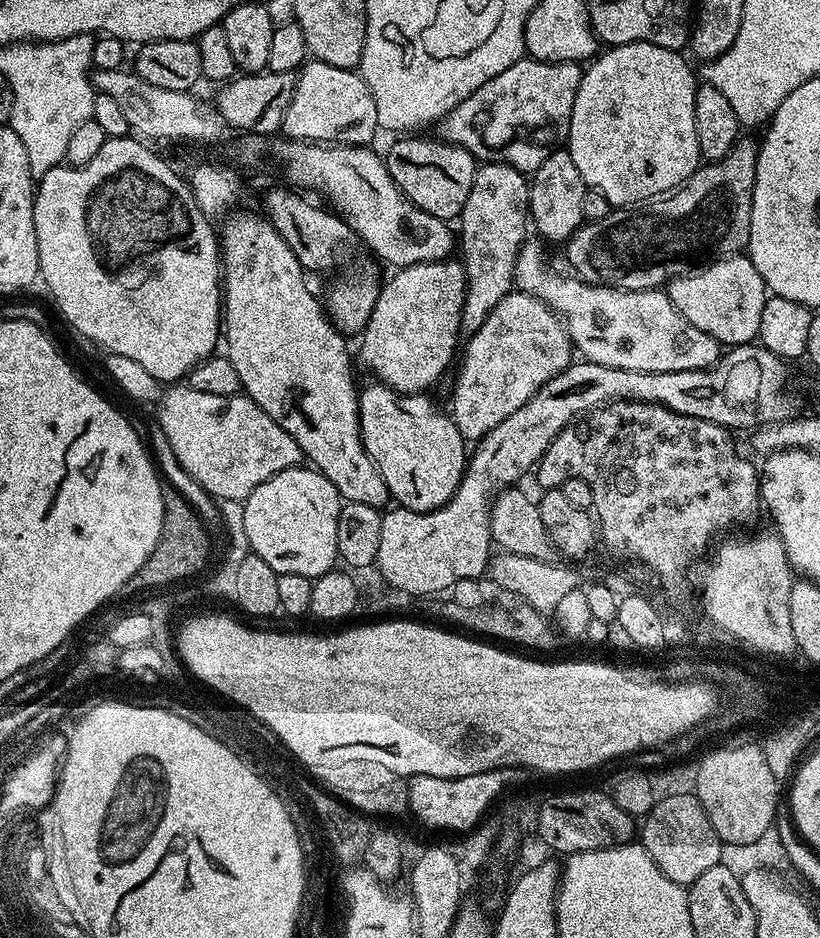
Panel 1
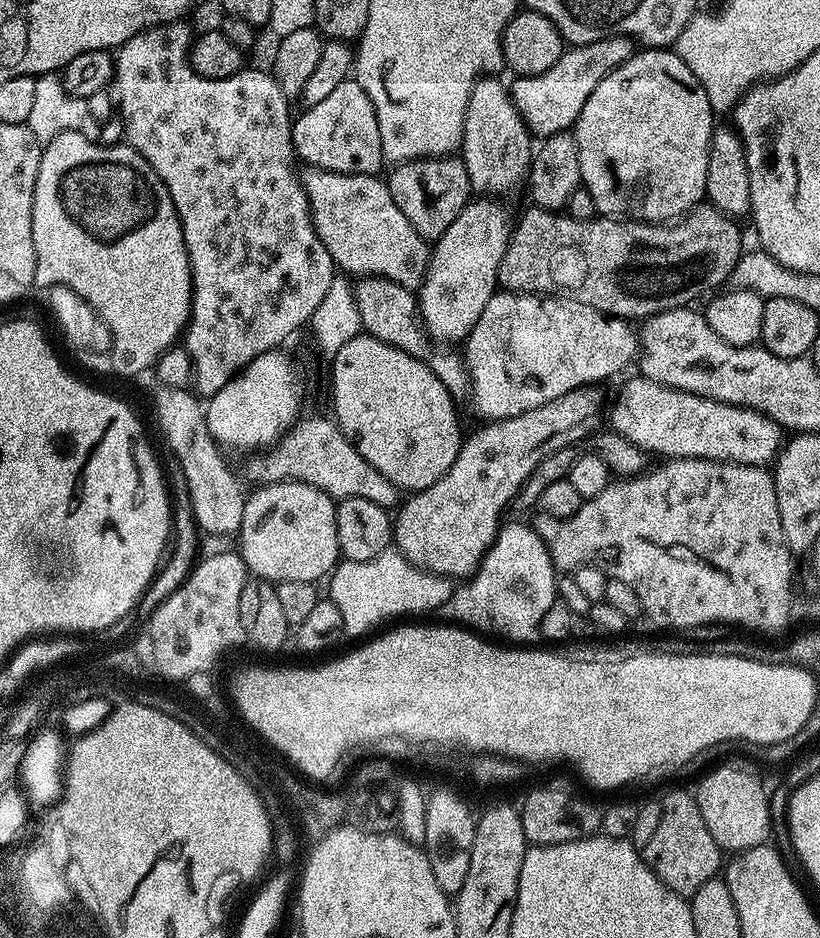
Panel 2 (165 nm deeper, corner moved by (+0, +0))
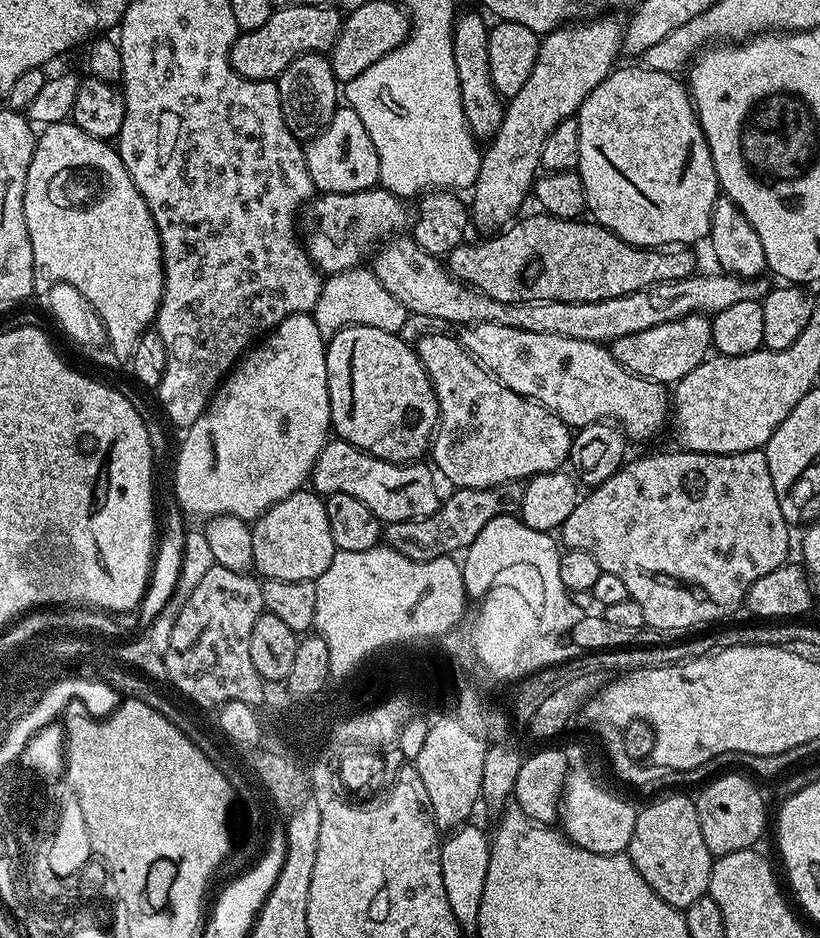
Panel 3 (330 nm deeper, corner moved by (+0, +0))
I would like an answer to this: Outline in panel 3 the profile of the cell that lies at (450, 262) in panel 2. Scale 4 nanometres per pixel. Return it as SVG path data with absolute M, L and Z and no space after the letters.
M597 18L583 22L573 22L555 28L541 39L538 58L534 62L534 70L530 70L530 78L522 85L522 90L514 94L507 101L502 126L487 141L480 157L480 169L476 183L470 189L470 220L473 225L488 230L500 230L513 223L516 211L524 204L524 199L529 199L533 191L538 173L541 171L540 159L542 158L542 145L546 138L550 138L550 130L564 120L573 119L579 113L582 102L607 78L608 73L617 67L616 55L622 52L622 24L609 18Z

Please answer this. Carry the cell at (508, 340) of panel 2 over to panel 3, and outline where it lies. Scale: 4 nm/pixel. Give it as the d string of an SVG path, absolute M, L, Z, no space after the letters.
M707 315L683 316L662 326L650 326L650 330L638 330L638 334L626 334L611 341L612 357L627 372L647 380L656 380L665 386L675 385L694 366L707 360L712 348L712 321Z

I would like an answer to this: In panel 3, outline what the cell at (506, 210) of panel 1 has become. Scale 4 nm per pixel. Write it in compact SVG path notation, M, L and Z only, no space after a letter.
M464 10L457 15L456 25L452 28L452 45L454 46L454 67L458 69L460 79L464 117L477 141L487 142L502 126L506 104L490 78L490 50L488 49L490 24L489 21L483 20L485 17L479 11L477 12Z

